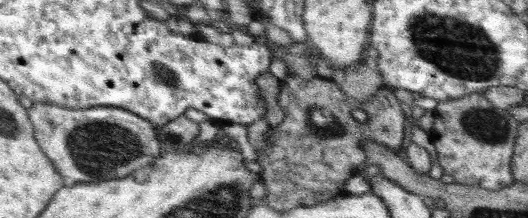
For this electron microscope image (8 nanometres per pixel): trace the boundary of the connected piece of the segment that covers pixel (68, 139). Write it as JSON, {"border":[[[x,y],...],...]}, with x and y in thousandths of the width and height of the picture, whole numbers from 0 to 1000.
{"border":[[[53,472],[53,505],[74,674],[121,812],[125,858],[233,821],[305,711],[295,583],[241,500],[201,477],[134,500],[104,472]]]}

